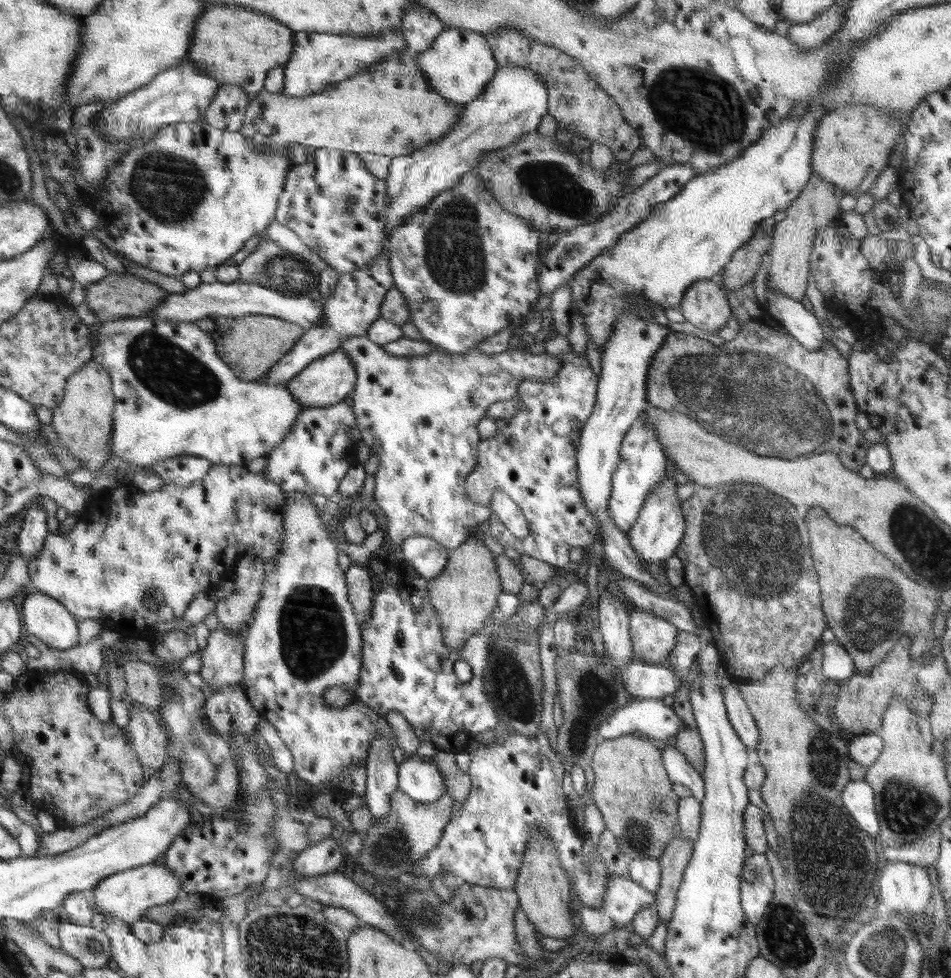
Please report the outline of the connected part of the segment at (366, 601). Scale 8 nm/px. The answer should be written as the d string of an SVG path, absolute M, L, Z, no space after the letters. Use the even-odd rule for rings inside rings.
M354 563L347 570L347 584L350 588L349 601L353 604L361 625L371 615L371 604L374 596L369 571L364 565L358 563Z

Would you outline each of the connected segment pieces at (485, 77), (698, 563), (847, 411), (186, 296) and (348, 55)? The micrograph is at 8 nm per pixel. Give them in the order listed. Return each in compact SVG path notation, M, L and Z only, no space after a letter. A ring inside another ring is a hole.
M462 27L442 31L426 52L416 55L416 64L426 75L432 90L446 100L464 105L483 93L498 70L494 53L482 34Z
M736 482L711 487L696 484L692 496L681 502L681 509L686 525L675 555L683 563L685 585L697 600L703 622L712 634L712 644L719 652L720 664L732 682L741 686L761 681L772 668L794 669L802 665L808 654L822 644L822 632L828 624L810 556L808 528L796 506L761 484Z
M753 281L743 284L742 287L734 289L733 292L726 291L725 293L729 300L731 311L733 312L732 315L736 317L739 326L738 334L734 337L734 340L730 340L730 342L724 344L714 344L708 340L700 340L700 338L696 338L696 336L693 335L684 336L682 332L678 331L674 332L674 334L666 335L666 342L663 342L662 346L656 351L648 367L646 400L649 406L662 408L662 410L666 411L680 412L692 418L707 432L719 436L722 440L726 440L731 444L742 446L748 451L761 456L795 460L796 458L814 454L833 453L840 458L842 465L848 468L848 470L858 471L862 468L862 466L865 465L866 456L872 444L864 439L862 432L855 424L858 408L856 408L854 395L852 395L852 387L850 387L849 365L847 364L847 360L842 357L834 345L827 340L824 341L821 349L815 351L805 349L803 344L800 344L799 340L796 340L784 327L778 325L774 321L774 318L770 315L765 306L758 303L756 297L754 297Z
M213 282L212 284L200 283L197 287L188 289L182 294L169 293L167 299L152 309L148 314L152 318L160 320L178 320L182 322L206 322L210 316L231 316L238 318L248 314L275 316L279 319L292 321L306 330L318 326L325 320L323 301L316 301L308 296L287 296L278 291L264 287L256 283L242 282L233 283Z
M392 29L382 36L344 36L340 33L295 31L295 50L287 59L283 71L285 87L282 93L290 96L311 95L343 80L364 72L373 64L383 62L392 51L404 51L406 42L402 31Z

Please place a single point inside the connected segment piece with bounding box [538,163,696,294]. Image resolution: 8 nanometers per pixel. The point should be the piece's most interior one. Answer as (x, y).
(577, 247)

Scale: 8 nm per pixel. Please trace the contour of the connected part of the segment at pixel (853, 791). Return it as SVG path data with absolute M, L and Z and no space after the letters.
M864 779L850 781L842 791L842 802L846 810L856 818L860 828L870 834L870 838L878 836L878 816L874 810L874 792Z

